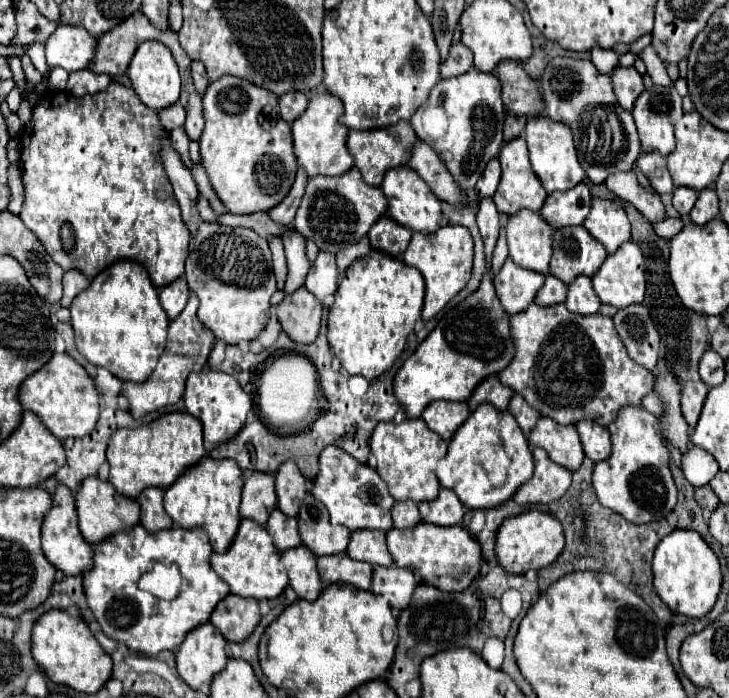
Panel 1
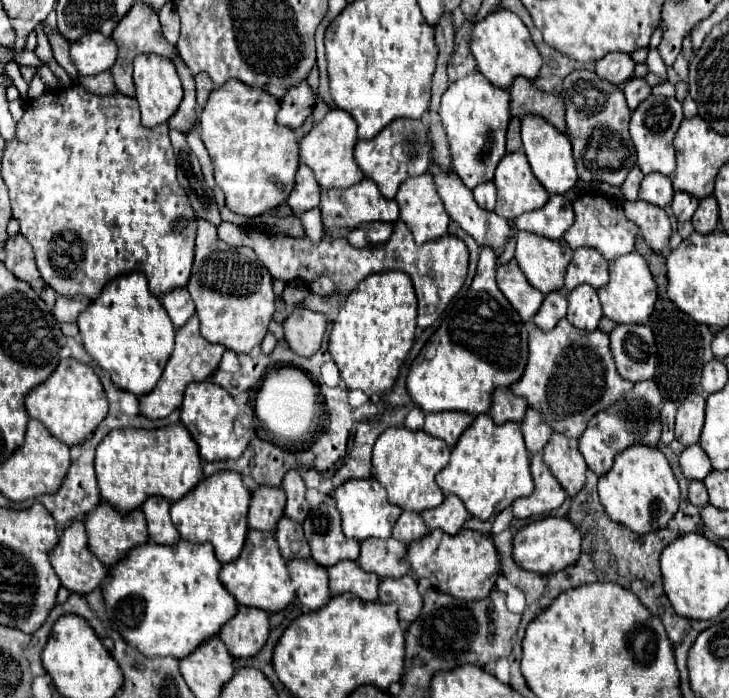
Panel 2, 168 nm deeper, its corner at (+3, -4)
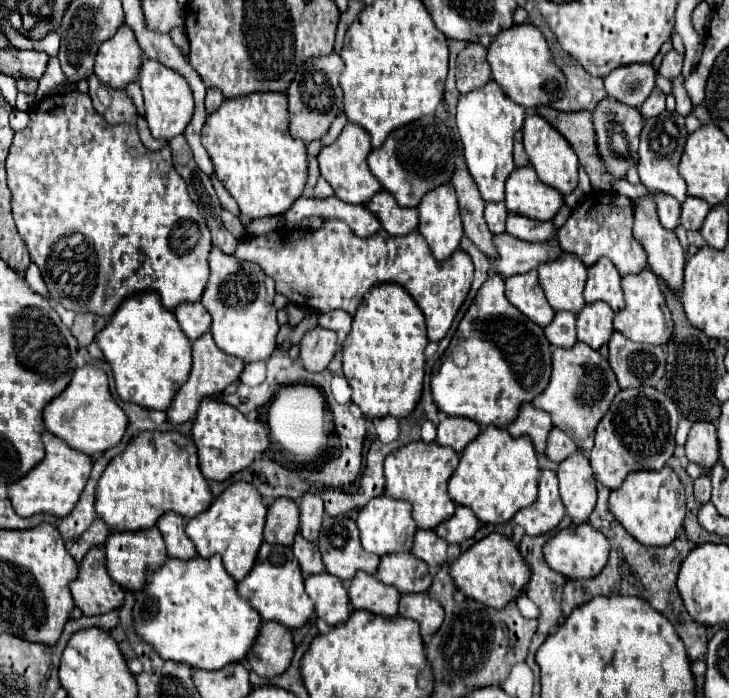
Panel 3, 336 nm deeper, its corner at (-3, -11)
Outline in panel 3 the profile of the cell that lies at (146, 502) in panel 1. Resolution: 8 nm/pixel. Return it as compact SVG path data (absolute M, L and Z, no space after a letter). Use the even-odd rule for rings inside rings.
M167 511L157 519L157 527L167 545L167 555L177 557L177 559L191 559L197 555L197 551L195 551L193 543L187 539L187 535L183 531L183 523L185 523L185 519L173 511Z

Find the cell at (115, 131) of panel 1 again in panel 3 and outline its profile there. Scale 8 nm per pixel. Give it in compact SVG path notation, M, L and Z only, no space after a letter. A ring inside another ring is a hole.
M73 91L65 97L59 93L47 95L29 111L29 115L31 115L29 125L23 131L15 133L11 151L7 155L7 185L9 185L11 195L13 195L11 205L13 205L15 225L19 229L19 235L27 243L31 261L35 261L39 265L51 297L55 301L59 301L69 311L75 311L75 313L91 311L91 313L97 313L103 317L113 315L115 307L119 307L119 303L123 299L127 299L127 295L131 295L131 291L157 291L161 301L163 301L163 307L169 311L173 311L183 301L199 301L199 295L203 293L203 287L207 285L207 275L209 275L207 255L211 249L211 235L209 235L209 229L207 229L203 215L199 213L199 209L195 207L195 203L189 197L189 191L187 191L183 177L177 173L177 169L171 161L169 145L159 149L159 151L145 149L135 125L131 125L131 123L109 125L93 109L91 97L87 93L79 93L79 91Z

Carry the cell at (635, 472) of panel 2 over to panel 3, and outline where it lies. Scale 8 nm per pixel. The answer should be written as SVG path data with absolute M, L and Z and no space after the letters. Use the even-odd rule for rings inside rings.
M665 465L661 471L635 471L629 473L627 479L619 489L611 491L609 497L609 509L613 517L627 529L629 535L633 535L643 545L669 545L677 533L681 531L683 517L685 517L685 493L681 479L677 473Z

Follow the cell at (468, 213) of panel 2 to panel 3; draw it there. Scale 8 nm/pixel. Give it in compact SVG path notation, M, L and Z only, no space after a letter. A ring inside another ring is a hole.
M509 233L493 235L493 245L497 255L491 259L491 265L503 277L533 271L539 263L557 257L563 251L557 239L553 239L553 243L527 243Z

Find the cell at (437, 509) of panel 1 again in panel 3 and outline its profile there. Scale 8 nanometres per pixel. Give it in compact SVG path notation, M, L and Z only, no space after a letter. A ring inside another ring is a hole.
M459 505L453 517L435 527L435 533L443 537L447 543L463 543L465 539L473 537L477 529L479 529L479 519L473 515L473 511Z

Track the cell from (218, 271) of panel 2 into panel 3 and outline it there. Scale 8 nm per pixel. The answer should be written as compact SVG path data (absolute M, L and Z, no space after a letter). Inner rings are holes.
M211 247L209 267L211 275L201 295L201 303L213 319L211 333L217 347L227 355L243 359L245 363L269 359L275 351L275 335L279 331L277 309L273 305L273 279L267 277L259 265L239 261L233 255L225 255L217 247Z

